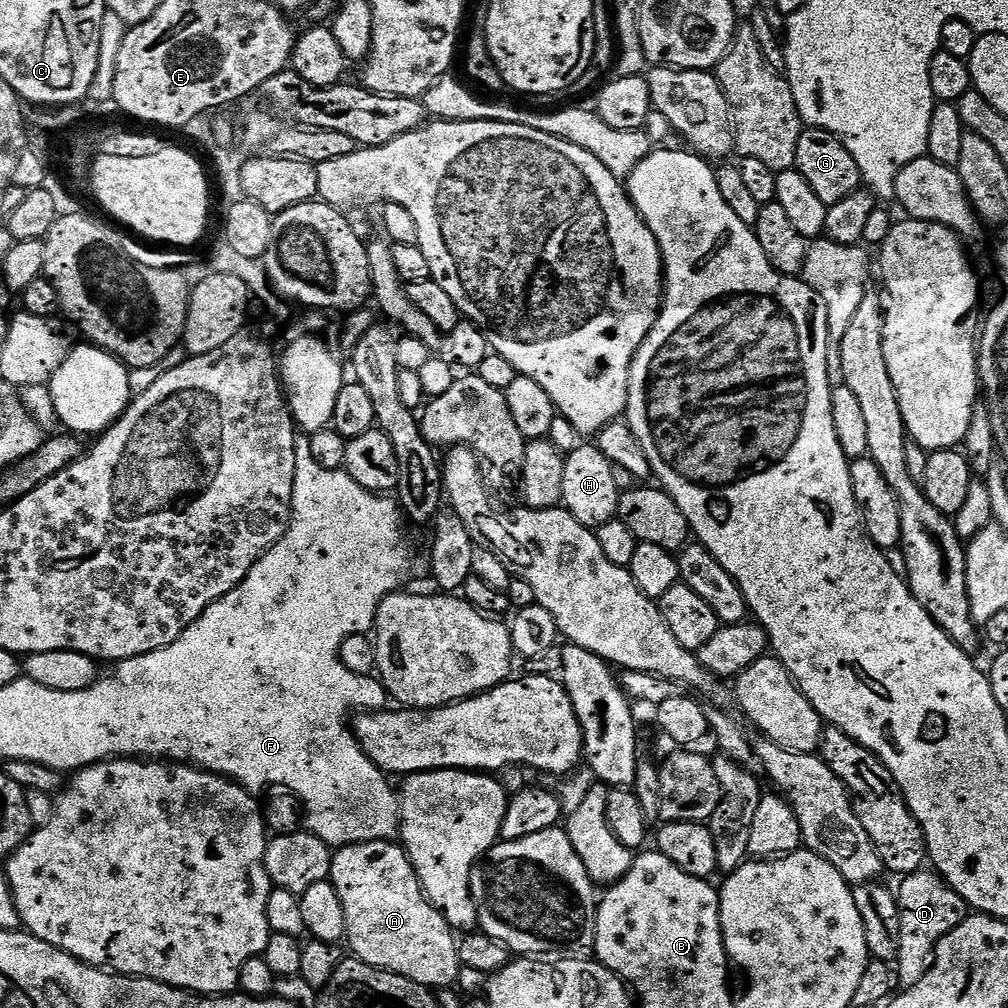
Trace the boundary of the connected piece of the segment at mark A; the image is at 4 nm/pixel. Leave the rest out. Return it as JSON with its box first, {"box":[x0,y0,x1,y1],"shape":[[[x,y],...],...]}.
{"box":[330,840,462,990],"shape":[[[375,840],[369,844],[354,844],[351,848],[339,849],[332,857],[330,882],[334,890],[338,890],[338,898],[342,902],[342,914],[346,918],[346,944],[352,947],[351,955],[355,959],[371,968],[410,978],[429,990],[448,988],[459,978],[462,957],[454,929],[425,898],[424,887],[420,885],[408,853],[399,843]]]}

